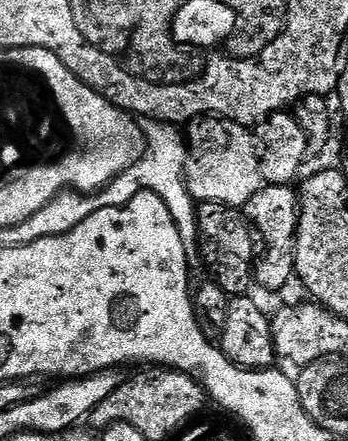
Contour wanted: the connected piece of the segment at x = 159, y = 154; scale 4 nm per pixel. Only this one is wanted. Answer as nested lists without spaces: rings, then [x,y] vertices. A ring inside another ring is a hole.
[[[142,119],[140,123],[140,135],[146,138],[146,148],[141,148],[140,154],[135,158],[132,164],[132,173],[135,175],[141,184],[139,186],[144,189],[155,191],[158,196],[164,201],[164,205],[168,205],[168,213],[176,221],[176,225],[182,234],[184,241],[184,249],[188,253],[194,253],[197,249],[198,243],[200,244],[200,232],[198,229],[198,208],[199,204],[196,202],[193,195],[191,195],[188,188],[186,188],[186,152],[188,150],[187,140],[180,132],[174,128],[173,122],[162,123],[158,119]]]

